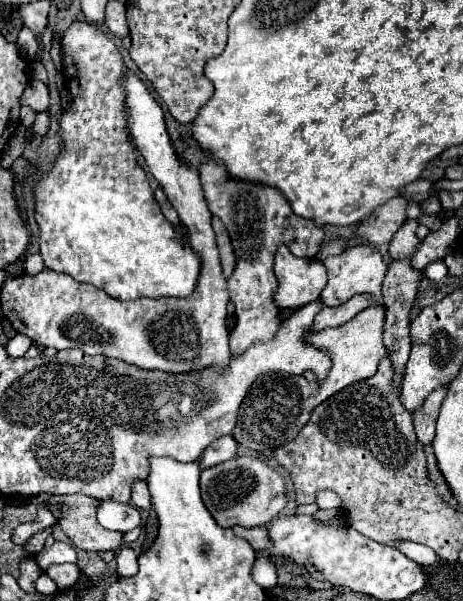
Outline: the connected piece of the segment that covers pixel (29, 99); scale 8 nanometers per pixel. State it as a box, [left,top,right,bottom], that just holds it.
[20,80,48,112]

